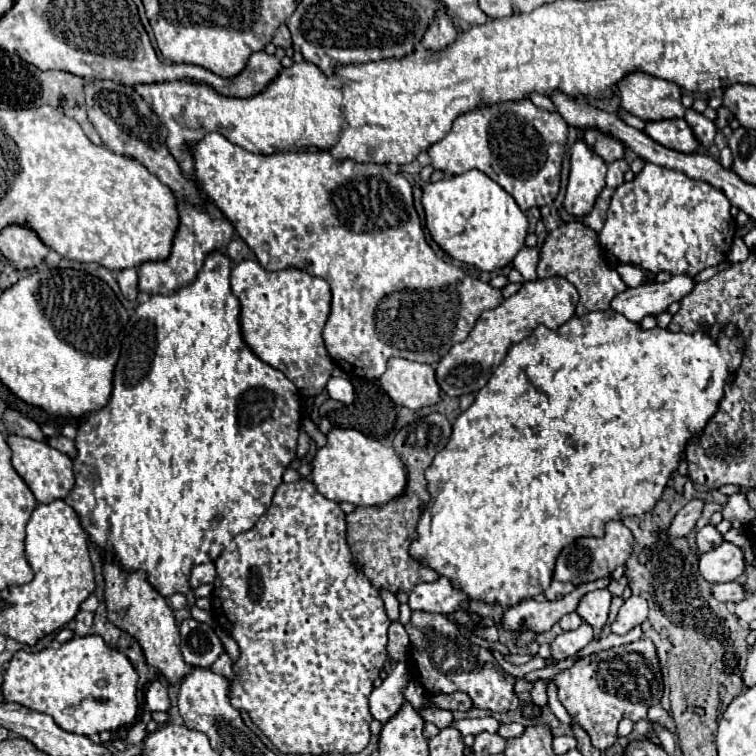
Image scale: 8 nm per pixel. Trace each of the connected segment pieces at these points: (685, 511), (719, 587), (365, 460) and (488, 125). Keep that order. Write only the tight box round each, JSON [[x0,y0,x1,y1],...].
[[669,499,703,537],[713,581,747,603],[311,427,407,505],[427,99,567,211]]

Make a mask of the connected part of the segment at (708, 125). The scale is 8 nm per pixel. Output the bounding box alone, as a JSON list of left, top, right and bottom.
[685,109,717,149]

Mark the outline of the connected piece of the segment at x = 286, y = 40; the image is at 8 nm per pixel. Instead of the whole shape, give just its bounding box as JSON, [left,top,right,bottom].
[273,25,291,49]

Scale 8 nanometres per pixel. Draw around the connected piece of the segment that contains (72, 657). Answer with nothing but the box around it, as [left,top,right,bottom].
[1,635,139,735]

